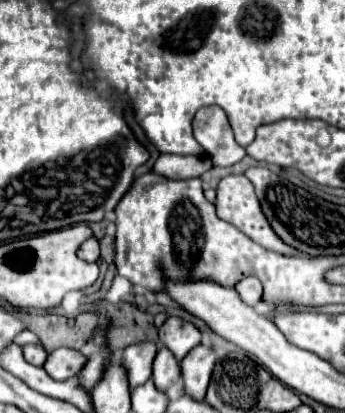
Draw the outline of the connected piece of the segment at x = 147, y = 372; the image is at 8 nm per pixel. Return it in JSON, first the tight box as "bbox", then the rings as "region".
{"bbox":[120,343,158,391],"region":[[[138,343],[124,349],[120,357],[120,365],[126,369],[130,391],[144,385],[152,375],[152,361],[158,347],[154,343]]]}

